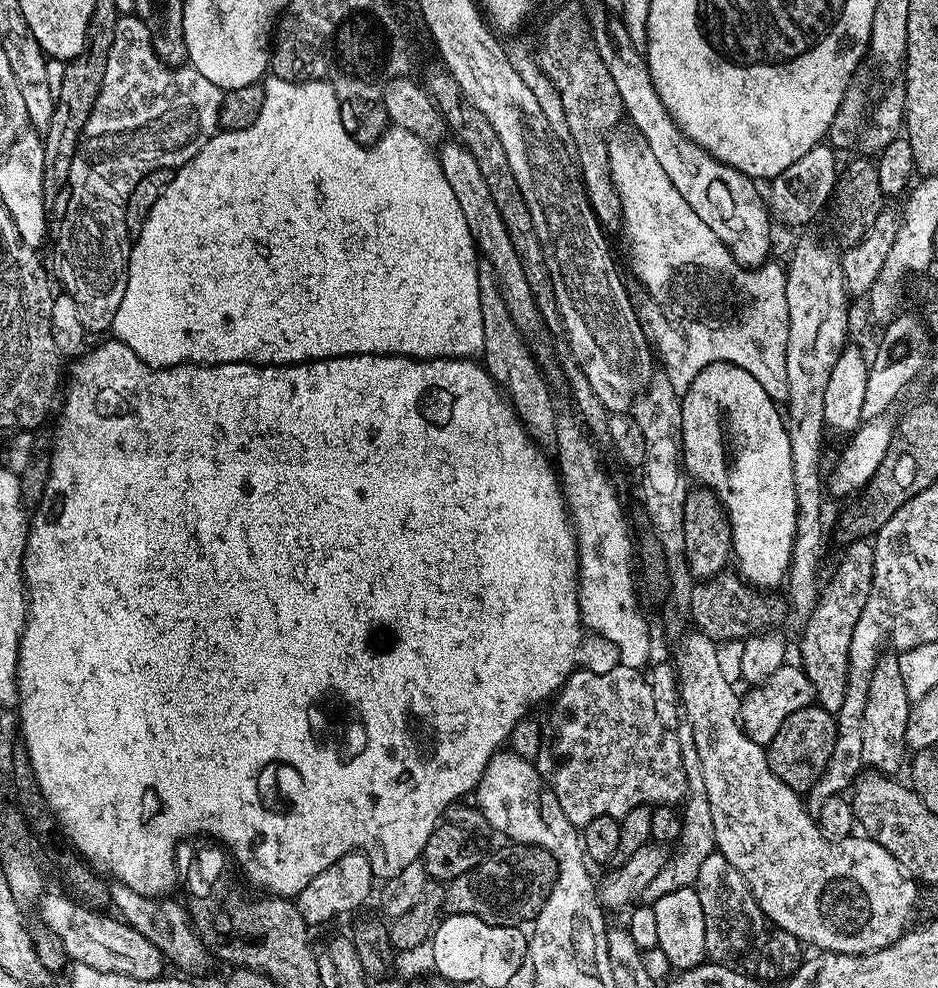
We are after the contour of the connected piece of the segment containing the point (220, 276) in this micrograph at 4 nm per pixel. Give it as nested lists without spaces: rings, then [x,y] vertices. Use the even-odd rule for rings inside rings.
[[[272,74],[272,75],[269,75],[269,76],[268,76],[268,77],[267,77],[267,79],[265,79],[265,80],[264,80],[264,81],[263,81],[263,84],[262,84],[262,87],[263,87],[263,89],[264,89],[264,101],[263,101],[263,102],[262,102],[262,106],[261,106],[261,107],[260,107],[260,109],[259,109],[259,110],[258,110],[258,114],[257,114],[257,115],[256,115],[256,117],[255,117],[255,118],[254,118],[254,122],[253,122],[253,123],[252,123],[252,124],[251,124],[251,125],[250,125],[250,126],[246,126],[246,127],[245,127],[245,128],[233,128],[233,129],[231,129],[231,130],[220,130],[220,131],[217,131],[217,133],[218,133],[218,134],[217,134],[217,136],[212,136],[212,137],[210,137],[210,138],[209,138],[209,140],[208,140],[208,141],[206,141],[206,142],[205,142],[205,144],[204,144],[204,145],[202,145],[202,144],[203,144],[203,143],[201,143],[201,144],[200,144],[200,145],[199,145],[199,148],[198,148],[198,151],[197,151],[197,152],[196,152],[196,153],[195,153],[195,155],[193,155],[193,157],[192,157],[192,159],[191,159],[191,160],[189,160],[189,161],[188,161],[188,163],[187,163],[187,164],[184,164],[184,165],[182,165],[182,166],[181,166],[181,167],[180,167],[180,168],[177,168],[177,169],[175,169],[175,171],[176,171],[176,172],[175,172],[175,174],[174,174],[174,178],[173,178],[173,181],[172,181],[172,182],[170,182],[170,184],[169,184],[169,185],[168,185],[168,186],[166,186],[166,188],[165,188],[165,189],[164,189],[164,190],[163,190],[163,192],[162,192],[162,194],[161,194],[161,197],[160,197],[160,198],[158,198],[158,200],[157,200],[157,201],[156,201],[156,202],[154,202],[154,206],[153,206],[153,208],[152,208],[152,209],[150,209],[150,211],[149,211],[149,214],[148,214],[148,217],[147,217],[147,218],[145,218],[145,224],[144,224],[144,225],[143,225],[143,226],[142,226],[142,228],[141,228],[141,230],[140,230],[140,232],[139,232],[139,233],[137,233],[137,234],[136,234],[136,235],[135,235],[135,236],[134,236],[134,243],[133,243],[133,244],[132,244],[132,245],[131,245],[131,248],[130,248],[130,251],[129,251],[129,253],[128,253],[128,281],[127,281],[127,282],[126,282],[126,294],[122,294],[122,306],[118,306],[118,314],[114,314],[114,322],[113,322],[113,323],[112,323],[112,326],[111,326],[111,331],[112,331],[112,332],[113,332],[113,333],[115,333],[115,335],[116,335],[116,336],[117,336],[117,337],[118,337],[118,338],[119,338],[119,340],[121,340],[121,341],[122,341],[122,342],[123,342],[123,344],[126,344],[126,345],[128,345],[128,346],[130,346],[130,348],[131,348],[131,349],[132,349],[132,350],[134,350],[134,352],[135,352],[135,353],[136,353],[136,354],[138,354],[138,356],[139,356],[139,357],[140,357],[140,358],[142,358],[142,359],[143,359],[143,360],[144,360],[144,361],[146,361],[146,362],[147,362],[147,364],[150,364],[150,365],[153,365],[153,366],[159,366],[159,367],[161,367],[161,368],[170,368],[170,367],[172,367],[172,365],[174,365],[174,364],[182,364],[182,363],[185,363],[185,362],[187,362],[187,363],[190,363],[190,364],[207,364],[207,365],[209,365],[209,364],[255,364],[255,365],[257,365],[257,366],[283,366],[283,365],[285,365],[285,364],[306,364],[306,363],[309,363],[309,362],[311,362],[311,361],[314,361],[314,360],[329,360],[329,359],[330,359],[330,358],[334,358],[334,357],[335,357],[335,356],[407,356],[407,357],[409,357],[409,358],[411,358],[411,359],[414,359],[414,360],[443,360],[443,359],[445,359],[445,358],[451,358],[451,359],[453,359],[453,360],[466,360],[466,359],[469,359],[469,358],[476,358],[476,357],[479,357],[479,356],[480,356],[480,355],[481,355],[481,353],[483,353],[483,351],[484,351],[484,335],[483,335],[483,334],[482,334],[482,302],[481,302],[481,301],[480,301],[480,286],[479,286],[479,282],[478,282],[478,276],[479,276],[479,274],[480,274],[480,265],[481,265],[481,263],[482,263],[482,260],[481,260],[481,257],[480,257],[480,256],[479,256],[479,255],[478,255],[478,249],[477,249],[477,246],[476,246],[476,237],[475,237],[475,235],[474,235],[474,228],[473,228],[473,225],[472,225],[472,224],[471,224],[471,223],[470,223],[470,216],[469,216],[469,213],[468,213],[468,214],[466,214],[466,213],[464,213],[464,208],[463,208],[463,206],[462,206],[462,205],[460,205],[460,200],[459,200],[459,198],[458,198],[458,197],[456,197],[456,192],[455,192],[455,190],[454,190],[454,189],[452,189],[452,184],[451,184],[451,182],[450,182],[450,181],[448,181],[448,176],[447,176],[447,174],[446,174],[446,173],[444,173],[444,168],[445,168],[445,165],[444,165],[444,164],[443,164],[443,163],[441,163],[441,161],[440,161],[440,160],[439,160],[439,159],[438,159],[438,156],[437,156],[437,153],[436,153],[436,152],[435,152],[435,151],[433,151],[433,153],[432,153],[432,152],[431,152],[431,150],[433,150],[433,149],[432,149],[432,148],[431,148],[431,147],[430,147],[430,144],[429,144],[429,143],[428,143],[428,142],[426,142],[426,141],[424,141],[424,140],[423,140],[423,139],[422,139],[422,138],[420,138],[420,137],[419,137],[419,136],[418,136],[418,134],[416,134],[416,133],[414,133],[414,132],[412,132],[412,131],[411,131],[411,130],[410,130],[410,129],[408,129],[408,128],[404,128],[404,127],[397,127],[397,126],[392,126],[392,127],[389,127],[389,128],[388,128],[388,129],[387,129],[387,131],[385,131],[385,133],[384,133],[384,135],[383,135],[383,137],[382,137],[382,139],[381,139],[381,140],[380,140],[380,141],[379,141],[379,143],[377,143],[377,144],[373,144],[373,145],[371,145],[371,146],[365,146],[365,145],[362,145],[362,144],[359,144],[359,143],[358,143],[358,142],[357,142],[357,140],[356,140],[356,137],[355,137],[355,136],[353,136],[353,135],[352,135],[352,133],[351,133],[351,131],[350,131],[350,128],[349,128],[349,125],[347,125],[347,124],[343,124],[343,123],[342,123],[342,122],[341,122],[341,120],[340,120],[340,117],[339,117],[339,116],[337,116],[337,110],[336,110],[336,102],[335,102],[335,100],[333,100],[333,98],[332,98],[332,92],[329,92],[329,88],[325,88],[325,87],[320,87],[320,84],[315,84],[315,85],[309,85],[309,86],[308,86],[308,87],[301,87],[301,88],[297,88],[297,87],[296,87],[296,86],[294,86],[294,82],[293,82],[293,81],[286,81],[286,80],[283,80],[283,79],[282,79],[282,78],[280,78],[280,77],[276,77],[276,76],[274,76],[274,75],[273,75],[273,74]]]

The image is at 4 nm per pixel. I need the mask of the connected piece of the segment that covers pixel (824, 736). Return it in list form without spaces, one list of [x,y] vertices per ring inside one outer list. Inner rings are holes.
[[[801,706],[784,719],[778,734],[766,746],[770,770],[786,786],[799,794],[807,794],[826,770],[834,752],[836,717],[819,706]]]

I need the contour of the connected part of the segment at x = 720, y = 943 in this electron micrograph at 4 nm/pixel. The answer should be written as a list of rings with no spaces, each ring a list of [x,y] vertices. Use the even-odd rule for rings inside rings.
[[[715,850],[702,862],[694,887],[705,914],[707,959],[712,962],[731,961],[731,956],[738,955],[748,944],[748,919],[754,913],[754,901],[748,884],[722,853]]]

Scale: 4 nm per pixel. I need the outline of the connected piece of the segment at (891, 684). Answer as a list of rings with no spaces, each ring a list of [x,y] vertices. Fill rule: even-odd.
[[[895,655],[879,657],[875,671],[869,682],[869,696],[866,698],[864,721],[862,722],[863,761],[873,764],[873,769],[880,770],[883,764],[892,764],[900,756],[900,748],[905,747],[910,701],[906,694],[906,686],[902,686],[900,661]]]

